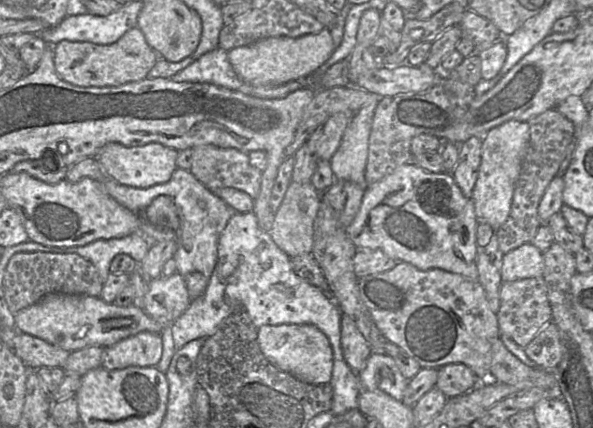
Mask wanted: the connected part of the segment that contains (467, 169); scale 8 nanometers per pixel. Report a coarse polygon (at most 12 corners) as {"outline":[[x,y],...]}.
{"outline":[[482,138],[459,145],[452,176],[470,199],[482,158]]}

